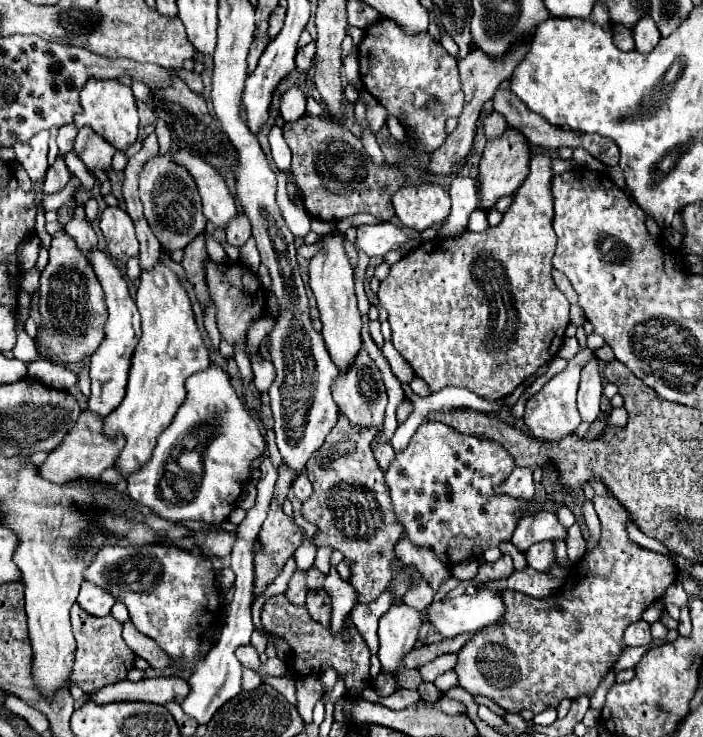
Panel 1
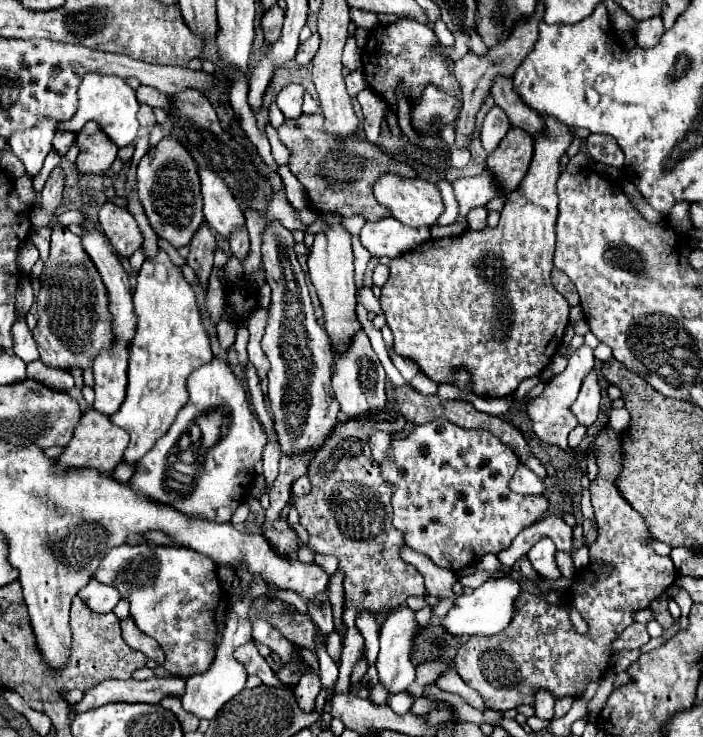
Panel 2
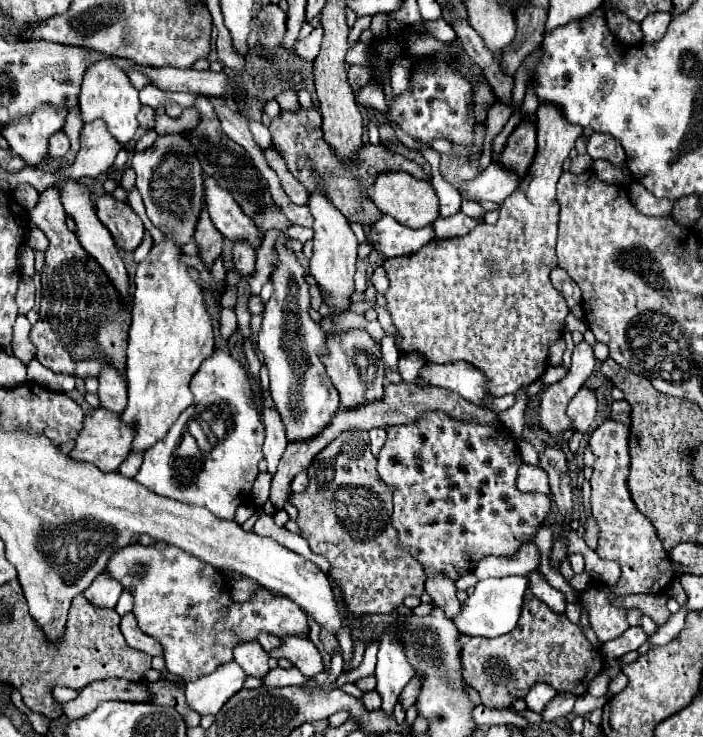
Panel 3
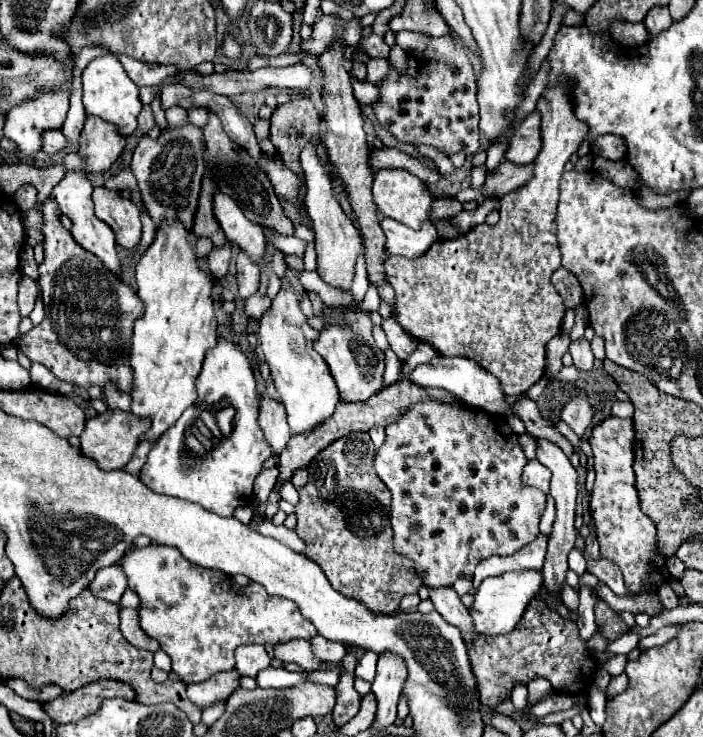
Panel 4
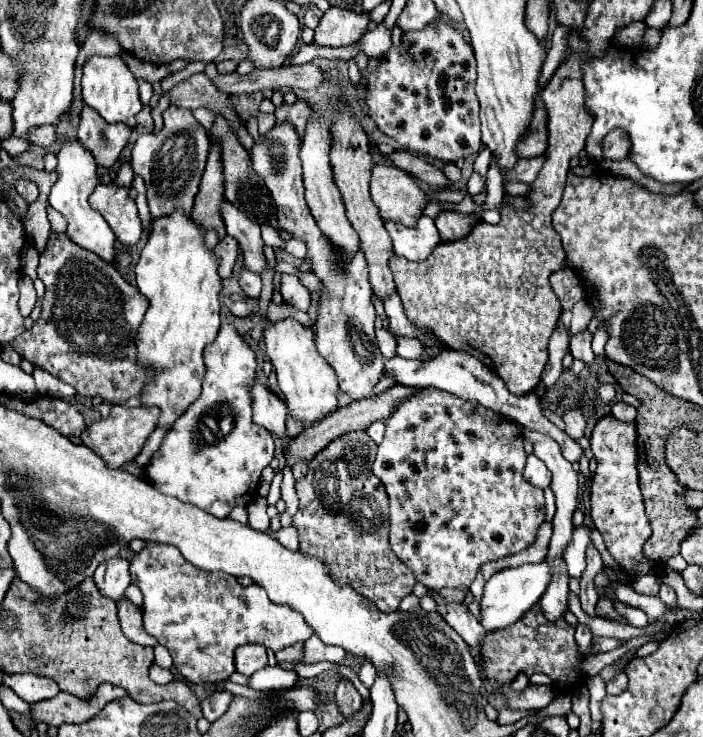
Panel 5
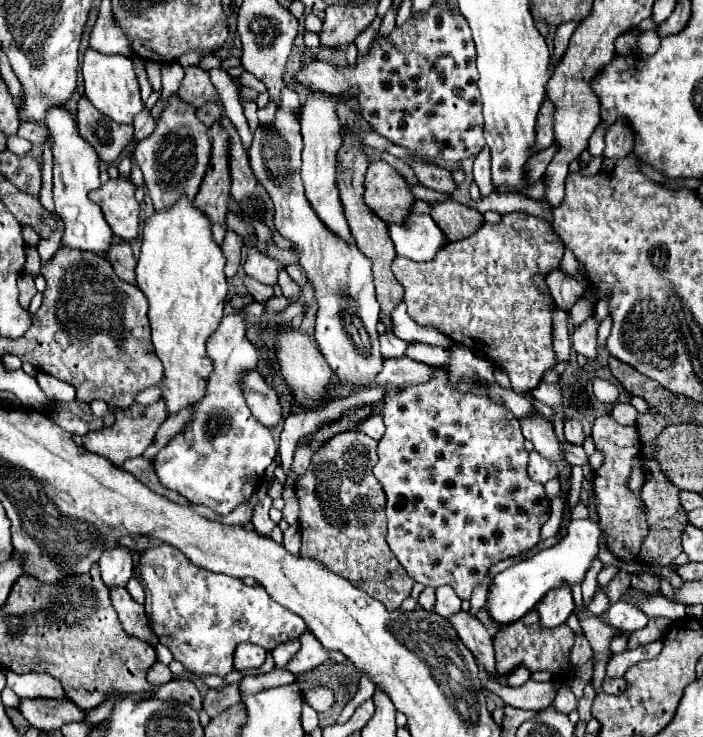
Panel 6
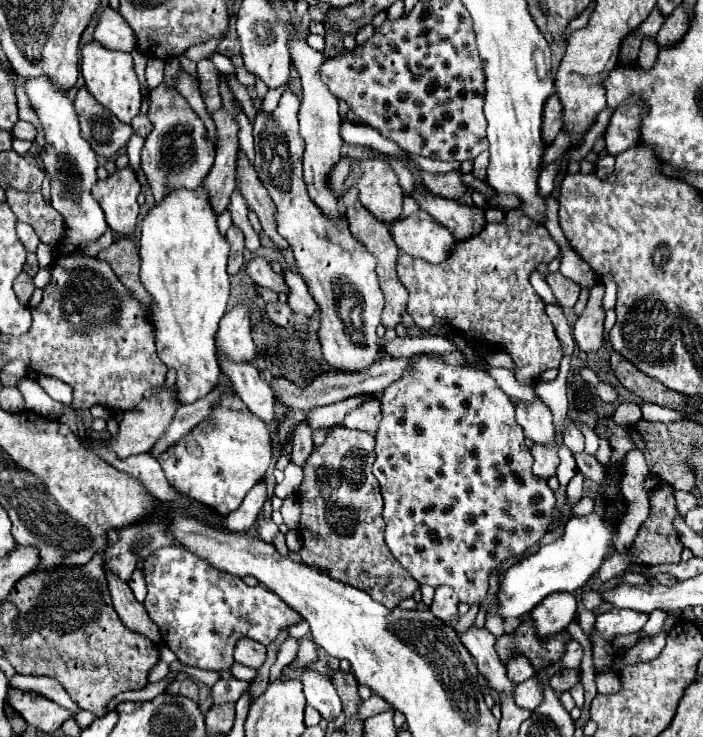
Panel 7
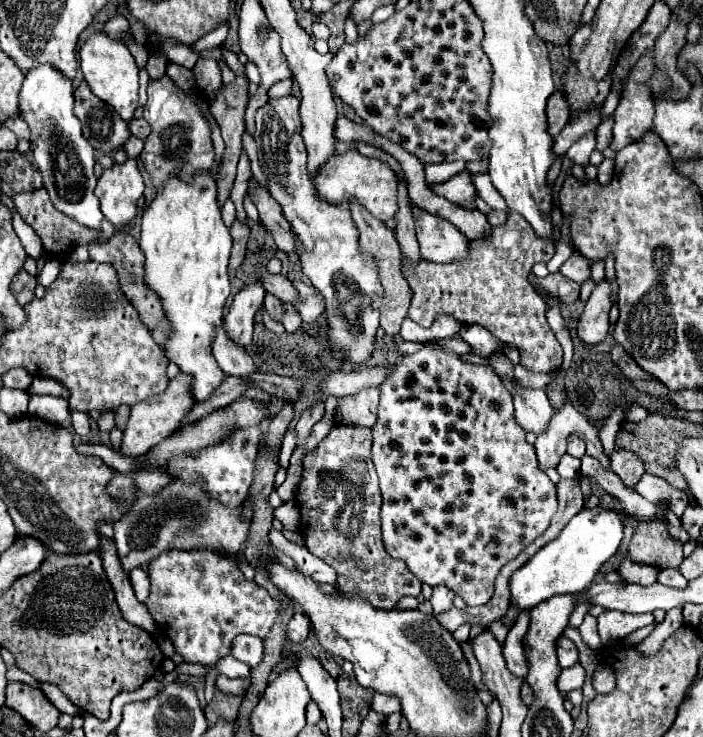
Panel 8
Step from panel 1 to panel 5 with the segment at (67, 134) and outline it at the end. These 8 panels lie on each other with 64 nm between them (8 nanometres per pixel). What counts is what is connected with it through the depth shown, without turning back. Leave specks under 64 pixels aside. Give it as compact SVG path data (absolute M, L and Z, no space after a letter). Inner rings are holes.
M44 126L44 128L34 128L32 130L32 144L38 144L42 148L54 146L58 140L58 132L54 126Z

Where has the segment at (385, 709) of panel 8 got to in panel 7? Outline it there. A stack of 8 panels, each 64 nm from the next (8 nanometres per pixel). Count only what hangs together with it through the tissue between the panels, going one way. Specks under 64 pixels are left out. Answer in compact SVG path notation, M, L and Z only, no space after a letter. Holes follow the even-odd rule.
M372 694L368 700L364 700L358 708L358 720L368 720L370 716L376 716L380 714L384 708L392 708L384 698Z

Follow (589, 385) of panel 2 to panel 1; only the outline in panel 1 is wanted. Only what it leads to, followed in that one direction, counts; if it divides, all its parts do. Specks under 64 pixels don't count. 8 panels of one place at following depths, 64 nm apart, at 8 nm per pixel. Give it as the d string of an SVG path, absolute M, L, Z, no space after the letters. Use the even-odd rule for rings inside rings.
M592 358L584 364L580 372L580 390L578 390L578 412L584 422L594 422L600 412L602 382L598 372L598 360Z

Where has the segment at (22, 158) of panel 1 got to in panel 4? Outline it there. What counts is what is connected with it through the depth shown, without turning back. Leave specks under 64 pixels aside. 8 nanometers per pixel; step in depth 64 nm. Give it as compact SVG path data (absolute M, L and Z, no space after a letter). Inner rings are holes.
M68 92L44 94L32 104L22 104L6 116L4 136L12 140L22 156L36 158L42 150L42 132L60 130L68 112Z

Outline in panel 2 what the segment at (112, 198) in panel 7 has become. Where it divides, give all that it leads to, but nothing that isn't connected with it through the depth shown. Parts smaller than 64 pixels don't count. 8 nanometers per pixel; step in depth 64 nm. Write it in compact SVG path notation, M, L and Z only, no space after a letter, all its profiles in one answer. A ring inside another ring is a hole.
M106 202L100 208L98 218L102 232L118 256L130 258L140 248L140 230L136 228L136 220L132 220L128 208Z

